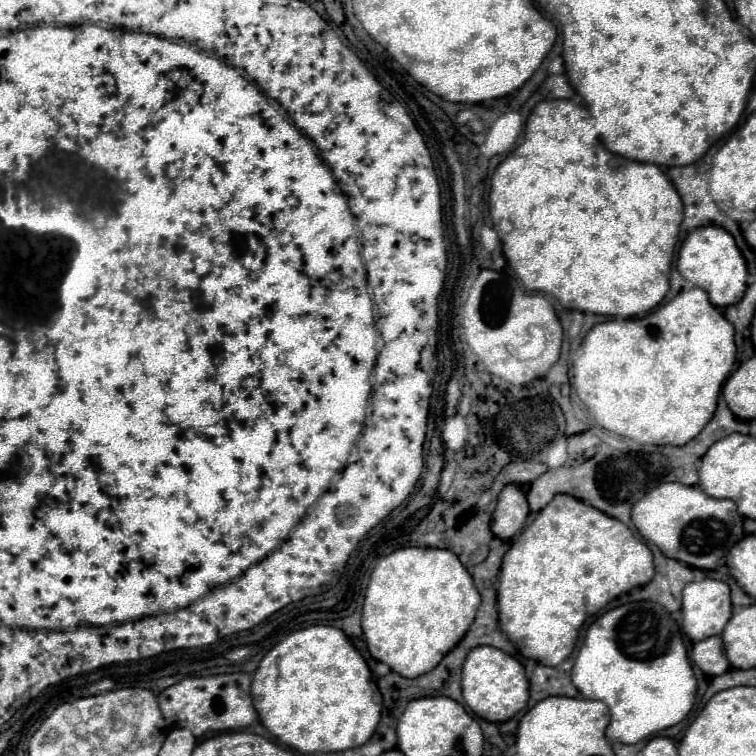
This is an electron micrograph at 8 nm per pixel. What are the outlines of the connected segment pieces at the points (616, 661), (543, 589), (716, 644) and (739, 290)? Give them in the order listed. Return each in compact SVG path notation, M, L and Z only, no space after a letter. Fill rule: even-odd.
M653 601L615 607L589 625L571 681L585 699L601 699L611 711L607 739L625 745L683 721L695 701L697 681L677 623ZM637 685L637 693L635 693Z
M555 495L553 501L539 511L537 519L519 533L503 557L497 589L499 627L509 641L521 647L525 657L555 667L573 651L585 619L629 589L647 585L653 579L653 573L653 553L627 525L571 495Z
M719 635L695 643L691 651L691 659L707 675L723 675L729 669L729 661L725 659L723 641Z
M717 225L697 227L687 235L677 255L677 271L683 279L705 289L715 307L729 307L739 303L747 289L747 263L739 253L731 233Z

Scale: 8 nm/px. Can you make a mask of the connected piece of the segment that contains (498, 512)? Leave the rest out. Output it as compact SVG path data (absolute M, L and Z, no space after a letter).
M509 483L499 493L491 529L499 539L511 539L523 529L527 515L529 515L529 503L525 493L519 489L519 485Z

